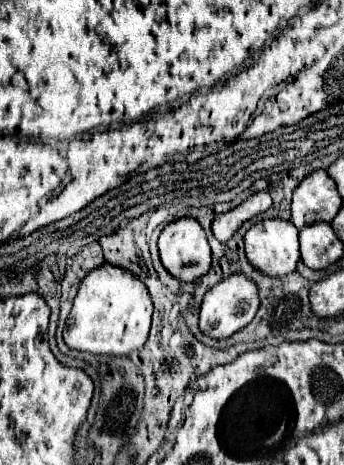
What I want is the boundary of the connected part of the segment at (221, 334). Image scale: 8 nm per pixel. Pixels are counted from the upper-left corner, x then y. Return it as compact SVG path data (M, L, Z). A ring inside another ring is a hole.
M242 272L226 276L214 288L210 288L200 306L200 330L214 340L226 340L244 326L248 326L260 308L258 286Z

